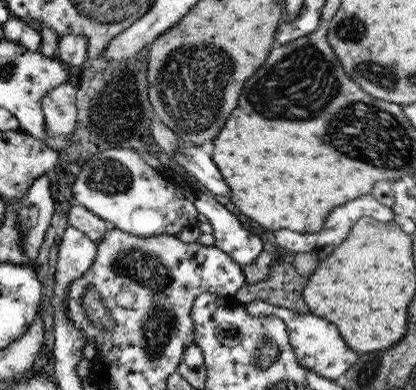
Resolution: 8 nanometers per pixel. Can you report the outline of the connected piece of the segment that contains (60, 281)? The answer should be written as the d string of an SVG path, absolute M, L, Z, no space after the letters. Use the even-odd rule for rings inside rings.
M69 226L61 238L55 270L55 290L65 292L67 286L89 271L98 256L98 244L83 232Z

